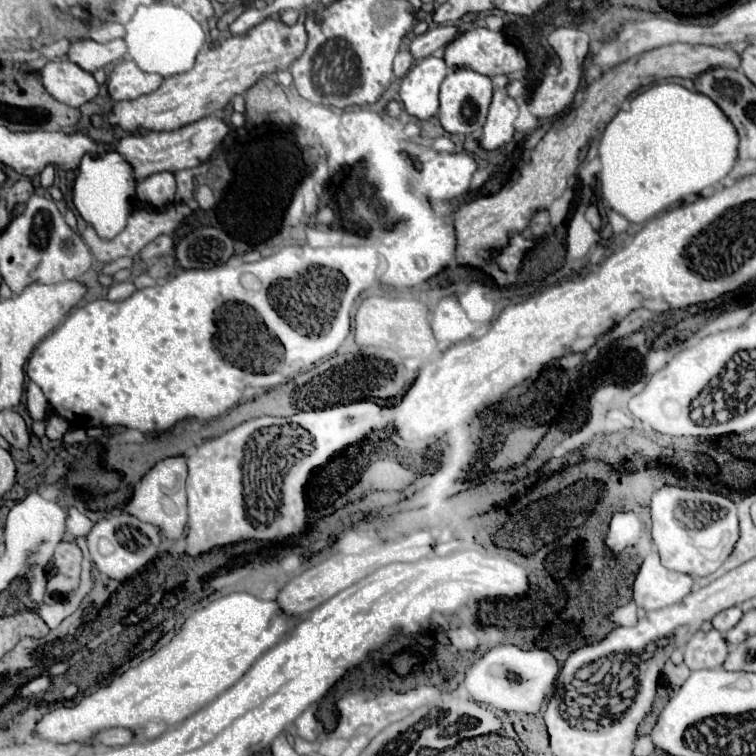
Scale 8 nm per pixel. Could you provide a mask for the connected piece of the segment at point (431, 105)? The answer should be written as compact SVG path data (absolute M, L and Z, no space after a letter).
M432 55L410 67L400 85L400 101L408 115L430 119L438 113L438 87L446 75L444 59Z

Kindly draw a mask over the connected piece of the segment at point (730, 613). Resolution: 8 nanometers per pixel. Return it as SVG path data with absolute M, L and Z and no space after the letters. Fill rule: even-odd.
M728 607L724 611L720 611L714 619L712 619L712 625L714 629L726 633L730 627L734 627L738 623L738 619L742 617L742 609L740 607Z

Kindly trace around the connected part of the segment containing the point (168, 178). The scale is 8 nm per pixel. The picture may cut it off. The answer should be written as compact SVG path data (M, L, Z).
M168 171L154 173L154 175L146 177L144 181L136 183L138 199L156 207L156 209L162 209L168 203L172 203L174 191L176 191L176 181L174 181L174 175Z

